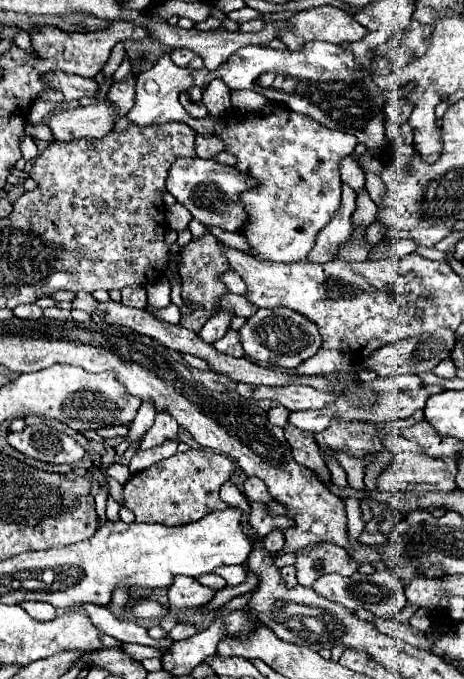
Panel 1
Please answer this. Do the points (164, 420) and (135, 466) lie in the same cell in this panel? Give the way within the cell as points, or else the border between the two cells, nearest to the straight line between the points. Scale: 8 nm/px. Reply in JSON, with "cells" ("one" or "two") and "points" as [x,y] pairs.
{"cells":"two","points":[[138,448],[155,448],[160,444],[166,443],[167,441],[173,441],[178,437]]}

